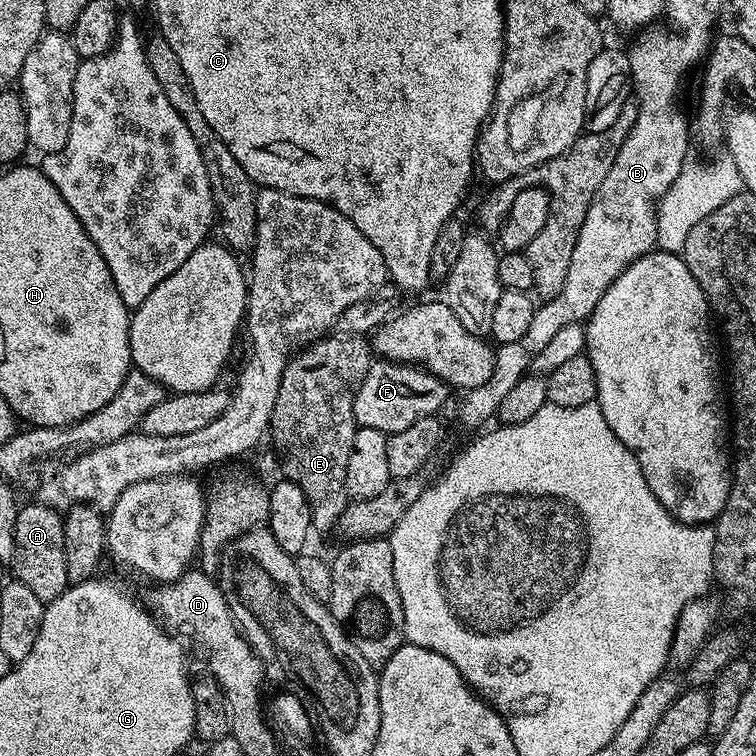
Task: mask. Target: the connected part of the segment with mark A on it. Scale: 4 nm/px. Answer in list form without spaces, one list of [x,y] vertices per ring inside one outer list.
[[[39,502],[31,503],[21,507],[14,522],[14,558],[10,571],[39,600],[51,602],[70,587],[66,578],[66,546],[62,542],[64,517],[55,508]]]

